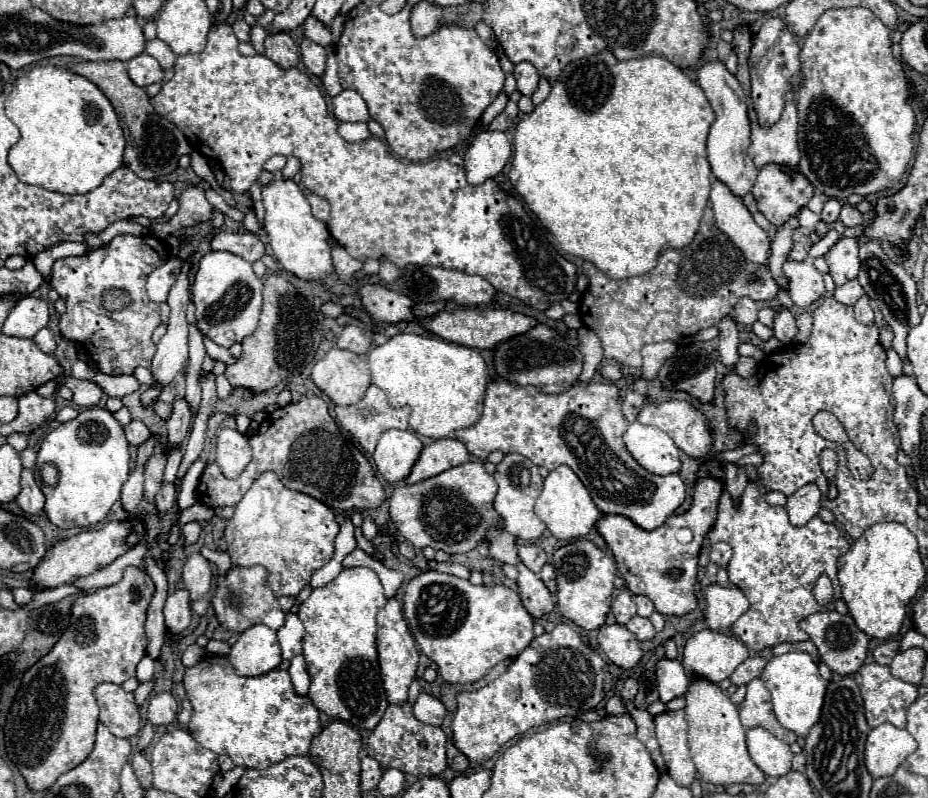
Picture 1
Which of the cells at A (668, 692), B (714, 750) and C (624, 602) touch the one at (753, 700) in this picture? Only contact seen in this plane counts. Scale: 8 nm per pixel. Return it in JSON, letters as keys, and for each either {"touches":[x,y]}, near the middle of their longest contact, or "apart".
{"A":"apart","B":{"touches":[740,719]},"C":"apart"}

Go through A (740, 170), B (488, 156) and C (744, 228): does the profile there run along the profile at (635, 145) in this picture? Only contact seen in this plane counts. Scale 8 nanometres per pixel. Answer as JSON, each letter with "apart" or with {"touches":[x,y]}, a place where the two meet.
{"A":{"touches":[709,128]},"B":{"touches":[512,148]},"C":{"touches":[710,191]}}

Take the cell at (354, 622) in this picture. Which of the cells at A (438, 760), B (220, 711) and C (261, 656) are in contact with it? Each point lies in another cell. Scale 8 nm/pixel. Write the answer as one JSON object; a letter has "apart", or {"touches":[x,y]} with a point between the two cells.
{"A":{"touches":[379,720]},"B":{"touches":[313,703]},"C":"apart"}

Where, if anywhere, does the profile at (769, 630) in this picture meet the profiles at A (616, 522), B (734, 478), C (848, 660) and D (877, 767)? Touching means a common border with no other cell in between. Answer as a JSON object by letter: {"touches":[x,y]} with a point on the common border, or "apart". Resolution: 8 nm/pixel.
{"A":{"touches":[715,516]},"B":{"touches":[732,495]},"C":{"touches":[809,615]},"D":"apart"}

